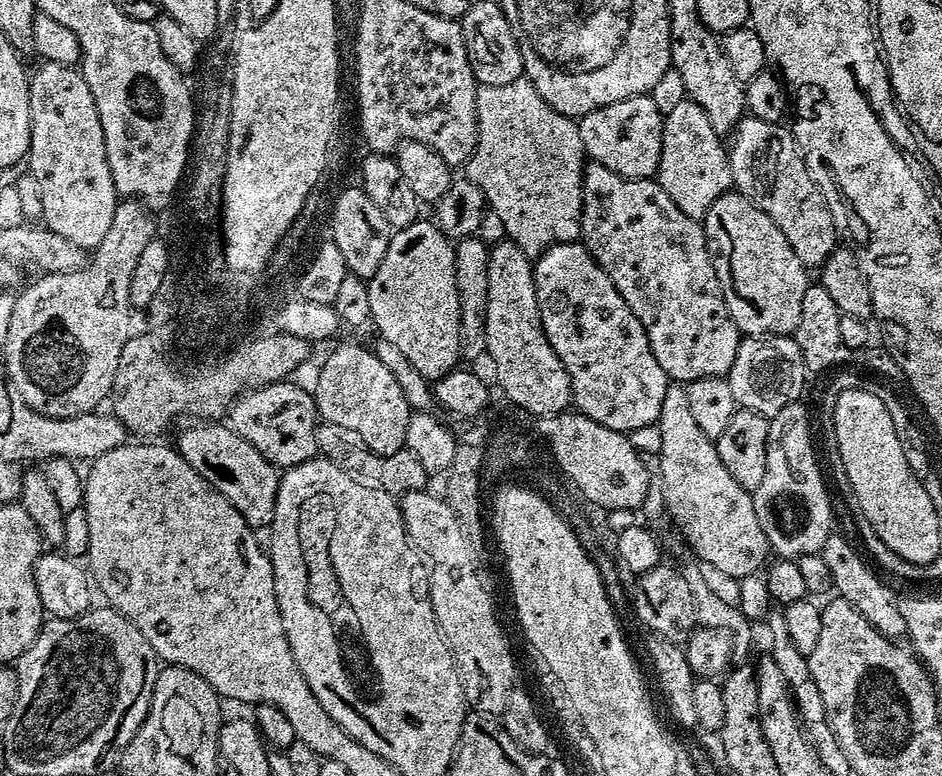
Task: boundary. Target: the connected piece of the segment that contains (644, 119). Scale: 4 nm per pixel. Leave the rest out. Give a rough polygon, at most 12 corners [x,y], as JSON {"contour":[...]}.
{"contour":[[635,96],[579,121],[589,161],[651,180],[664,115]]}

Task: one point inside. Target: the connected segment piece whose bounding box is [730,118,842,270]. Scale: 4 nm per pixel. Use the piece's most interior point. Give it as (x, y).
(768, 168)

